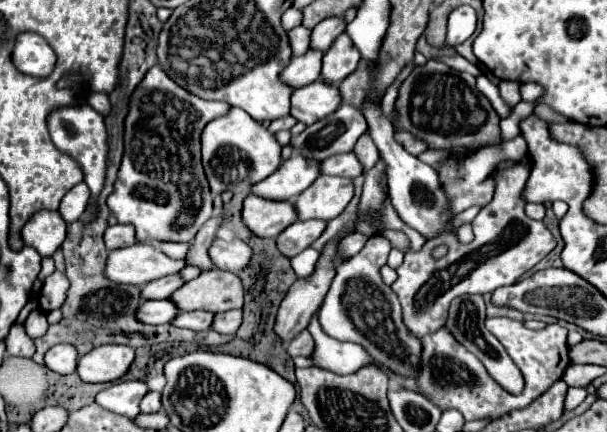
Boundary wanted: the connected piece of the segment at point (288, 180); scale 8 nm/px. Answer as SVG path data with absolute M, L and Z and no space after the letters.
M293 155L287 159L275 175L259 181L251 187L251 193L275 201L293 201L319 177L319 163L307 157Z

